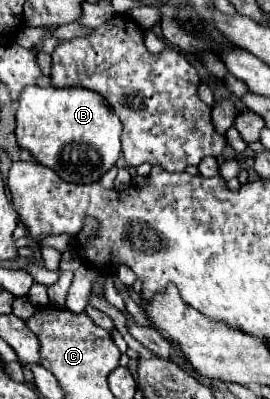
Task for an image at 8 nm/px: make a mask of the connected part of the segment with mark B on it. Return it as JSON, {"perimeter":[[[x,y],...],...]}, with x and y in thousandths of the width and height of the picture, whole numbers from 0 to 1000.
{"perimeter":[[[104,216],[74,241],[74,266],[59,276],[59,361],[111,376],[111,386],[163,416],[207,426],[207,436],[274,461],[363,456],[385,431],[400,431],[444,396],[444,331],[452,311],[415,286],[407,266],[370,246],[370,236],[319,221],[148,221]]]}

